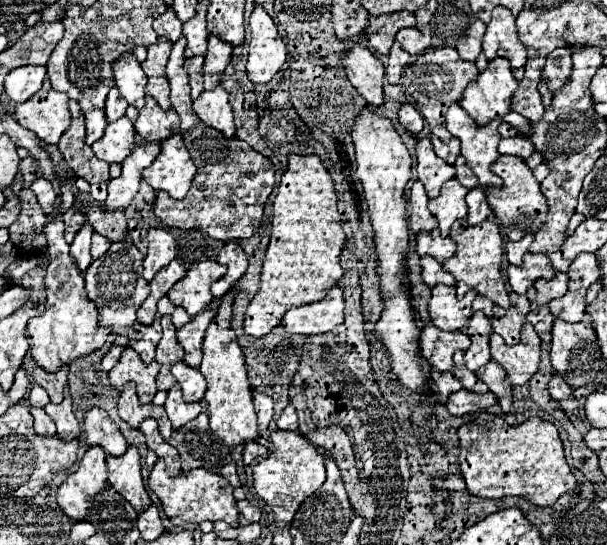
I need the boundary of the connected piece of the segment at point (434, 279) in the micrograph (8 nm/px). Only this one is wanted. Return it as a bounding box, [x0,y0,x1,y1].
[421,256,455,288]

